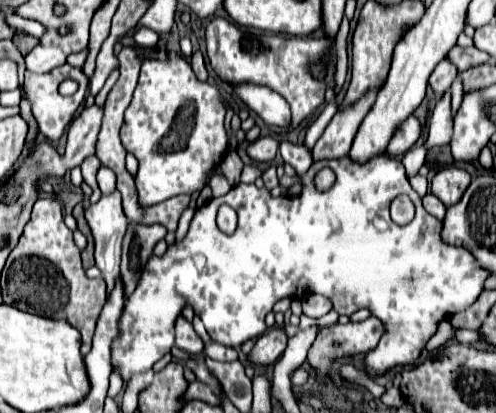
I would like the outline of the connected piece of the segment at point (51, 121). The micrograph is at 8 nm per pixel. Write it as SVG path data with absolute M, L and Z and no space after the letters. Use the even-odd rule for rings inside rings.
M60 65L50 71L50 73L26 73L24 75L24 95L28 101L32 101L32 113L36 115L36 123L40 127L40 133L44 133L48 139L58 141L66 129L66 125L70 123L74 111L84 103L86 97L86 89L88 89L88 77L82 73L80 67L70 67L70 65ZM64 79L74 79L78 81L78 91L72 97L62 97L58 93L58 85Z

